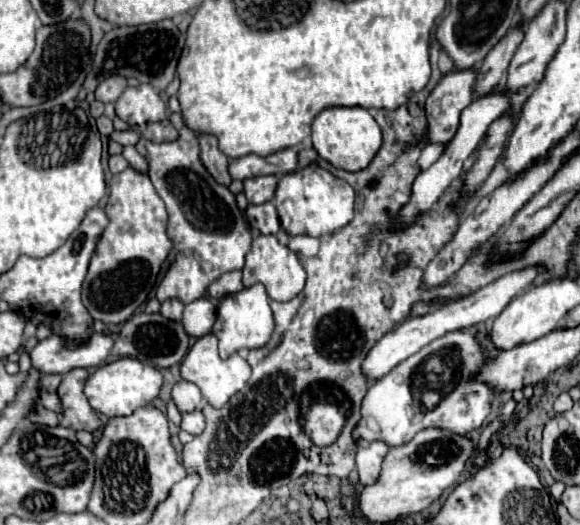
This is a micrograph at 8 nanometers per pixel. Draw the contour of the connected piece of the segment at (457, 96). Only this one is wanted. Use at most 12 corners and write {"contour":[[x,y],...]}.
{"contour":[[451,70],[427,98],[429,142],[449,142],[477,72]]}

